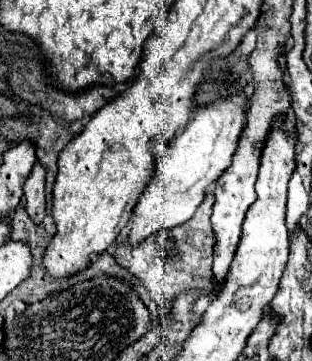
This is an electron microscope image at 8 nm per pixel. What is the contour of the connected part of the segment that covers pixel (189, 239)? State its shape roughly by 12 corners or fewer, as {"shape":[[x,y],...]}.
{"shape":[[213,193],[181,229],[113,257],[147,287],[161,315],[185,289],[211,291]]}

